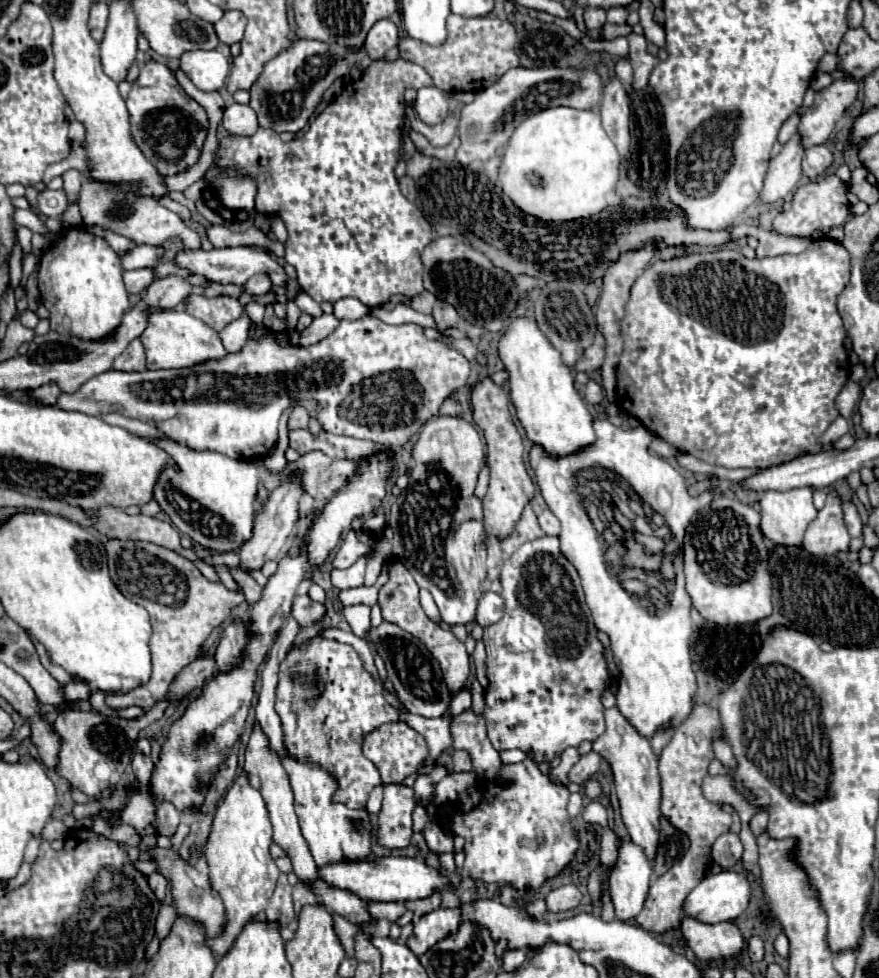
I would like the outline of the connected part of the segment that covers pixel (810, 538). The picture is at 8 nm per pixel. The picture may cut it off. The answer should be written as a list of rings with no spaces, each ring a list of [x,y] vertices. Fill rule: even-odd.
[[[836,490],[828,492],[826,504],[818,510],[816,520],[808,526],[802,546],[814,556],[832,556],[840,550],[848,550],[850,534],[844,526],[844,508]]]

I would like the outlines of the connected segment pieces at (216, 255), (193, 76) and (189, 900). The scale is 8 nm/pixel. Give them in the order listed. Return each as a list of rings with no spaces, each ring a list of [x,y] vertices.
[[[240,246],[240,248],[224,248],[224,250],[178,250],[174,256],[176,266],[184,266],[186,270],[194,274],[202,274],[212,282],[218,284],[246,284],[246,280],[254,274],[268,274],[274,286],[282,286],[286,282],[284,268],[272,260],[264,250],[252,248],[252,246]]]
[[[190,50],[180,56],[180,68],[198,90],[212,92],[226,84],[230,60],[218,50]]]
[[[154,846],[154,848],[150,850],[150,854],[152,854],[152,862],[156,864],[156,872],[160,872],[160,874],[170,882],[174,908],[176,908],[182,916],[204,924],[208,938],[218,938],[218,936],[224,932],[226,910],[224,910],[224,902],[222,902],[220,894],[212,888],[212,882],[210,882],[210,878],[208,878],[208,874],[202,872],[202,870],[198,870],[198,868],[194,868],[194,866],[190,866],[188,860],[180,858],[178,852],[174,852],[174,850],[170,850],[170,848]]]

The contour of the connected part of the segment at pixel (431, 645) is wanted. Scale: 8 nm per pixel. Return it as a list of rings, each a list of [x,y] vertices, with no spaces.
[[[394,556],[390,562],[386,562],[386,572],[388,572],[388,582],[380,588],[378,592],[378,604],[382,610],[382,618],[386,622],[394,622],[398,624],[402,630],[410,632],[412,636],[416,636],[428,650],[430,654],[438,660],[444,680],[450,688],[450,692],[460,692],[466,686],[466,678],[468,678],[468,654],[466,654],[466,646],[452,634],[452,630],[444,630],[438,624],[434,624],[422,610],[420,606],[420,588],[416,584],[416,580],[412,578],[412,574],[408,574],[406,566]]]

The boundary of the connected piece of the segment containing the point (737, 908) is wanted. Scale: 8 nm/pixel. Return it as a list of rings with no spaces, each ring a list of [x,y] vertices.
[[[720,872],[720,874],[712,874],[712,876],[706,876],[690,894],[688,898],[684,900],[684,906],[682,906],[682,916],[684,918],[694,918],[698,922],[704,922],[704,924],[718,924],[718,922],[726,922],[726,920],[736,920],[744,908],[748,906],[748,900],[750,900],[750,884],[748,880],[738,874],[738,872]]]

